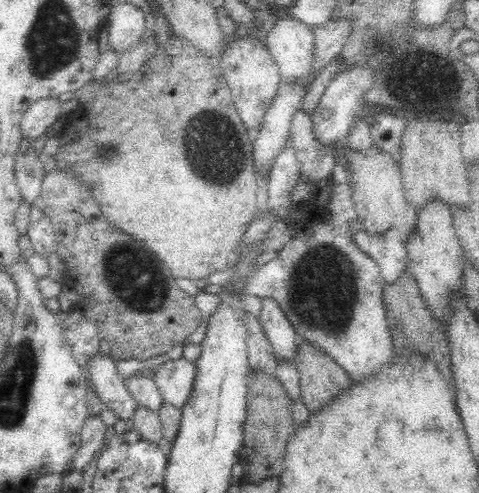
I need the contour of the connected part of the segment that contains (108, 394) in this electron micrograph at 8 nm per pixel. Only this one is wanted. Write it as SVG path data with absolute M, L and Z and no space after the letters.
M95 354L88 359L86 371L88 381L93 384L97 395L105 402L105 407L113 410L118 419L132 419L138 403L128 392L123 377L117 371L119 359L111 356Z

